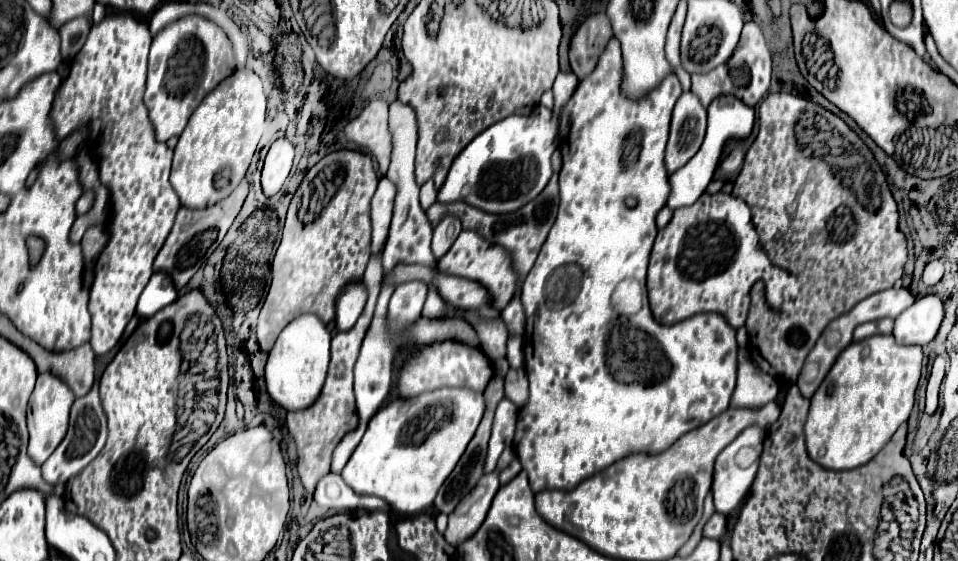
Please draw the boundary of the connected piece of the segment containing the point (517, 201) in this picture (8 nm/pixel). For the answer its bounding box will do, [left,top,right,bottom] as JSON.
[437,73,579,213]

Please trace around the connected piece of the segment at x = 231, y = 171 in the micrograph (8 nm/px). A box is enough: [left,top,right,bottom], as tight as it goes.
[170,69,265,209]

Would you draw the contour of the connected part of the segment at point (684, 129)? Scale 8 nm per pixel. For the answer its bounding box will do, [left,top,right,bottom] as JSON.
[665,93,707,173]

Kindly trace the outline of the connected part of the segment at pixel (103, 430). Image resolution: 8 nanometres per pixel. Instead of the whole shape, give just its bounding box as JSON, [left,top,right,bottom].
[41,383,107,485]

